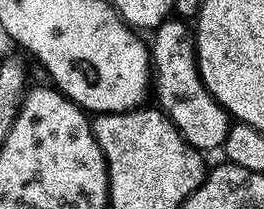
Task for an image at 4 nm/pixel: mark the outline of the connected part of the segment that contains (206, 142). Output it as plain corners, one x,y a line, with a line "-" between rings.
167,19
153,30
154,45
149,46
152,58
152,93
158,96
157,108
184,135
184,139
199,151
221,150
232,124
224,106
207,91
198,74
198,53
194,49
191,26
182,19

